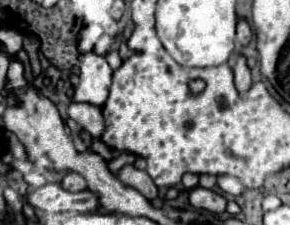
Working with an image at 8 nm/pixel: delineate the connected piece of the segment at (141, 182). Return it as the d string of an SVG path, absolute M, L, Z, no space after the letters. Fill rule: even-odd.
M126 165L118 179L126 185L126 187L132 187L132 189L138 189L148 201L154 201L158 199L158 187L154 185L154 181L144 173L144 171L138 171L134 165Z

